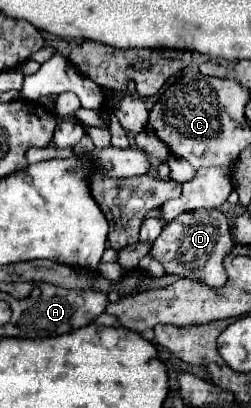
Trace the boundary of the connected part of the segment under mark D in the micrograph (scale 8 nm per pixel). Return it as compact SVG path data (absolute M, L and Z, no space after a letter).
M192 210L180 214L172 222L166 222L150 254L164 266L166 274L200 280L212 288L220 288L226 282L226 270L222 262L232 248L234 242L232 242L230 226L220 210Z

